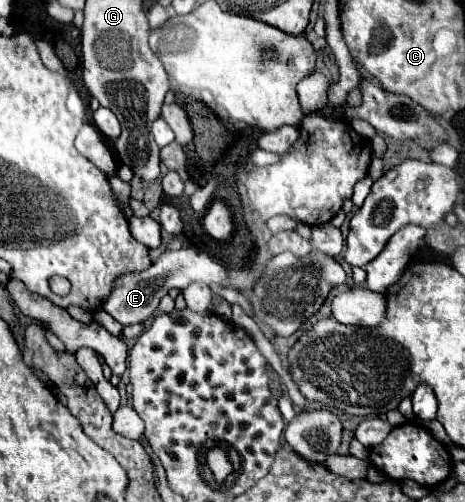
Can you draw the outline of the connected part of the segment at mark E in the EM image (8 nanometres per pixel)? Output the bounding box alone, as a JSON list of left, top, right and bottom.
[103,250,231,326]

